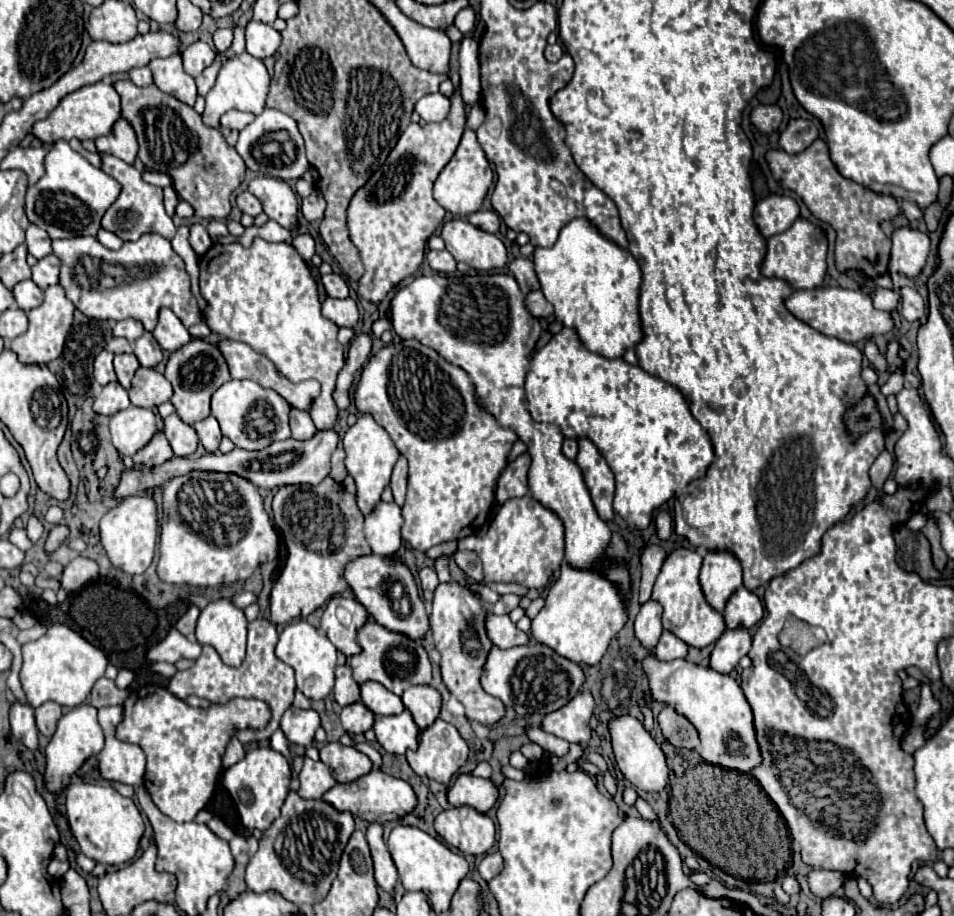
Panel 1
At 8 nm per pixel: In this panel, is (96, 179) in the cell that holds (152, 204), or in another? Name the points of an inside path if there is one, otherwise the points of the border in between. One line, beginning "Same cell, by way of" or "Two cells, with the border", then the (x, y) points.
Two cells, with the border (101, 168), (104, 173), (114, 177), (121, 185), (120, 196), (104, 213), (101, 228)

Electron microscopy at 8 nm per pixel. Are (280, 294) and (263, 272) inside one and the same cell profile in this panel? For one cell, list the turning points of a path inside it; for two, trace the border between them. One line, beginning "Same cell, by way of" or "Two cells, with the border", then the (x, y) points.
Same cell, by way of (272, 283)

